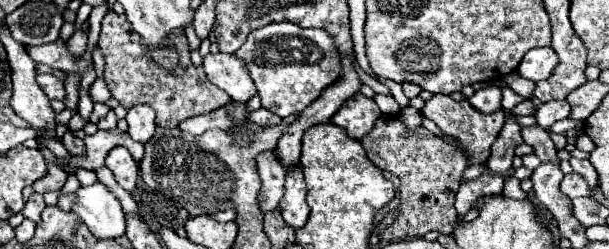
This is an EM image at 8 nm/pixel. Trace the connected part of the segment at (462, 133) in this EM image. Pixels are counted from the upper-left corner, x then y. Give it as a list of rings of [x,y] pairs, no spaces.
[[[434,95],[430,101],[426,101],[426,107],[422,109],[422,115],[432,119],[446,135],[458,139],[460,147],[464,149],[464,153],[468,155],[468,161],[474,165],[474,163],[486,163],[488,157],[490,157],[490,147],[492,143],[496,141],[500,129],[504,127],[504,121],[506,121],[506,113],[504,109],[498,109],[494,113],[480,113],[476,111],[468,99],[462,99],[462,101],[454,101],[452,97],[448,95]]]

